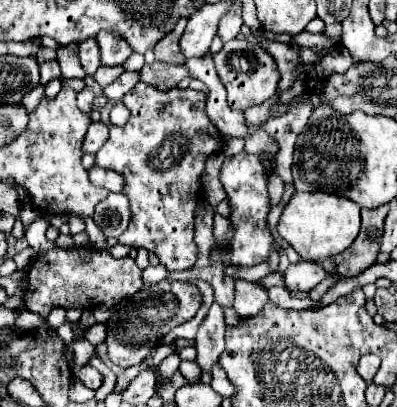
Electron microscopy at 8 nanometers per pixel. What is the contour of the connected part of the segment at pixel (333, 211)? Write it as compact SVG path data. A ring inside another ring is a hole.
M296 192L284 208L278 234L300 254L302 260L322 260L346 250L360 230L360 206L344 196L326 192Z

